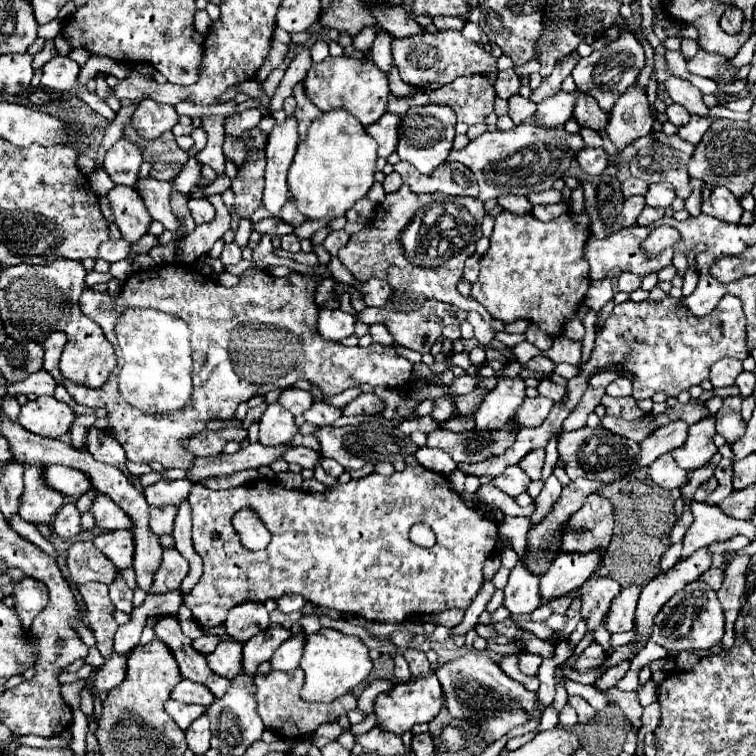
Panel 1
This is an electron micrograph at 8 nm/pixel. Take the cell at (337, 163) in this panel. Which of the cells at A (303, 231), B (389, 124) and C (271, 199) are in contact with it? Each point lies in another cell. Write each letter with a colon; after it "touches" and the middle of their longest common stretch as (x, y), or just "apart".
A: touches (318, 219)
B: touches (374, 140)
C: touches (288, 172)

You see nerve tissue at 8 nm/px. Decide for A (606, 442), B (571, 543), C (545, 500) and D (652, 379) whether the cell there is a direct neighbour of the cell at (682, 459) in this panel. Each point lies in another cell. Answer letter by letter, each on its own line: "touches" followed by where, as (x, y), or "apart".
A: apart
B: apart
C: apart
D: apart

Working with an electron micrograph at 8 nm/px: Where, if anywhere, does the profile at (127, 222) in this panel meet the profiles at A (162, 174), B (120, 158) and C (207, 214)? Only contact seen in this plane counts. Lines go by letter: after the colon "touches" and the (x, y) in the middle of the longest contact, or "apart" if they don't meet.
A: apart
B: touches (125, 184)
C: apart

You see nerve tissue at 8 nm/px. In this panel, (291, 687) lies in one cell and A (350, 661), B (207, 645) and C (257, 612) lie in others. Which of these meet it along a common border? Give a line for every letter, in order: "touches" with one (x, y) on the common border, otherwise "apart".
A: touches (317, 701)
B: apart
C: apart

